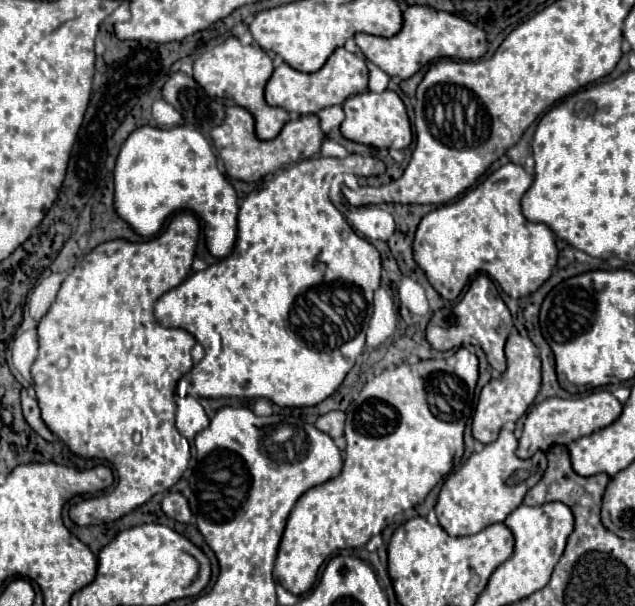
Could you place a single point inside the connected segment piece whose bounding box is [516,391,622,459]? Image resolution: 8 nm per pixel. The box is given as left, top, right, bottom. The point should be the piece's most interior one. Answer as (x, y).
(554, 421)

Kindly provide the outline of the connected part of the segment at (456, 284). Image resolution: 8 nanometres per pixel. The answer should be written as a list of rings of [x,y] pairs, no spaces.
[[[506,163],[494,173],[490,173],[478,187],[466,191],[460,199],[446,203],[424,215],[414,237],[414,259],[424,269],[430,285],[444,299],[454,301],[462,293],[466,281],[476,273],[490,275],[514,299],[534,293],[550,277],[558,257],[554,233],[544,223],[528,221],[522,215],[522,207],[520,207],[520,199],[532,185],[532,179],[534,177],[526,173],[520,165]]]

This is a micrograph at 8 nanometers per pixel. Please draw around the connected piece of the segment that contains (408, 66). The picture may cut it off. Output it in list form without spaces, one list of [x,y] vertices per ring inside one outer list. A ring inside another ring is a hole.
[[[412,5],[402,15],[404,23],[402,29],[394,37],[376,37],[366,33],[356,33],[354,41],[364,53],[364,57],[380,67],[390,77],[410,79],[422,65],[440,59],[440,57],[456,57],[456,59],[478,59],[486,53],[488,41],[482,29],[474,27],[472,23],[444,11],[436,11],[422,5]]]

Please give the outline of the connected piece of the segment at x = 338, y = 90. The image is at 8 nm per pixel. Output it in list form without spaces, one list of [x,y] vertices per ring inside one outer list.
[[[338,47],[326,61],[326,65],[316,73],[302,73],[282,63],[274,69],[272,77],[266,83],[264,97],[272,107],[282,107],[286,111],[298,111],[300,115],[318,113],[330,105],[342,105],[350,95],[362,93],[368,87],[368,67],[366,61],[354,53],[348,53],[344,47]]]

